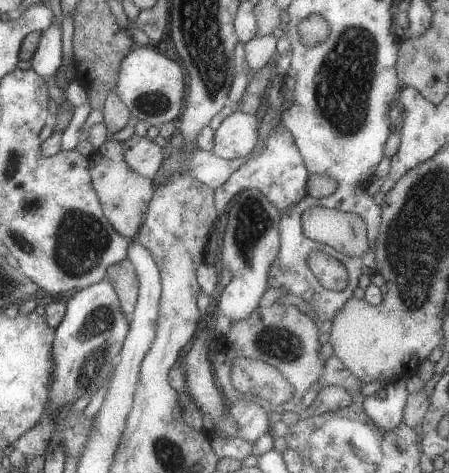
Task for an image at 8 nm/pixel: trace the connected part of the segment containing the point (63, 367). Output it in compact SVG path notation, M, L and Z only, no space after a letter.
M107 278L75 292L65 303L59 326L54 328L51 348L53 374L43 415L50 413L52 421L59 418L77 398L91 395L109 380L128 330L129 323Z

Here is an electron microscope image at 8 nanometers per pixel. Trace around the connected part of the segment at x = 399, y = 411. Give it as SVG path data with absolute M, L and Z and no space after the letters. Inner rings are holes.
M395 379L385 385L386 396L382 400L374 395L363 399L363 412L370 418L370 424L377 431L389 432L402 421L403 408L407 400L406 379Z

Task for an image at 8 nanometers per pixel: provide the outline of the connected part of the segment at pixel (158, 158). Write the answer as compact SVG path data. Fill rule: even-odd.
M135 134L120 143L121 148L123 148L123 158L125 162L137 172L137 174L147 179L153 179L155 172L157 172L163 160L161 148L146 136L140 137Z

